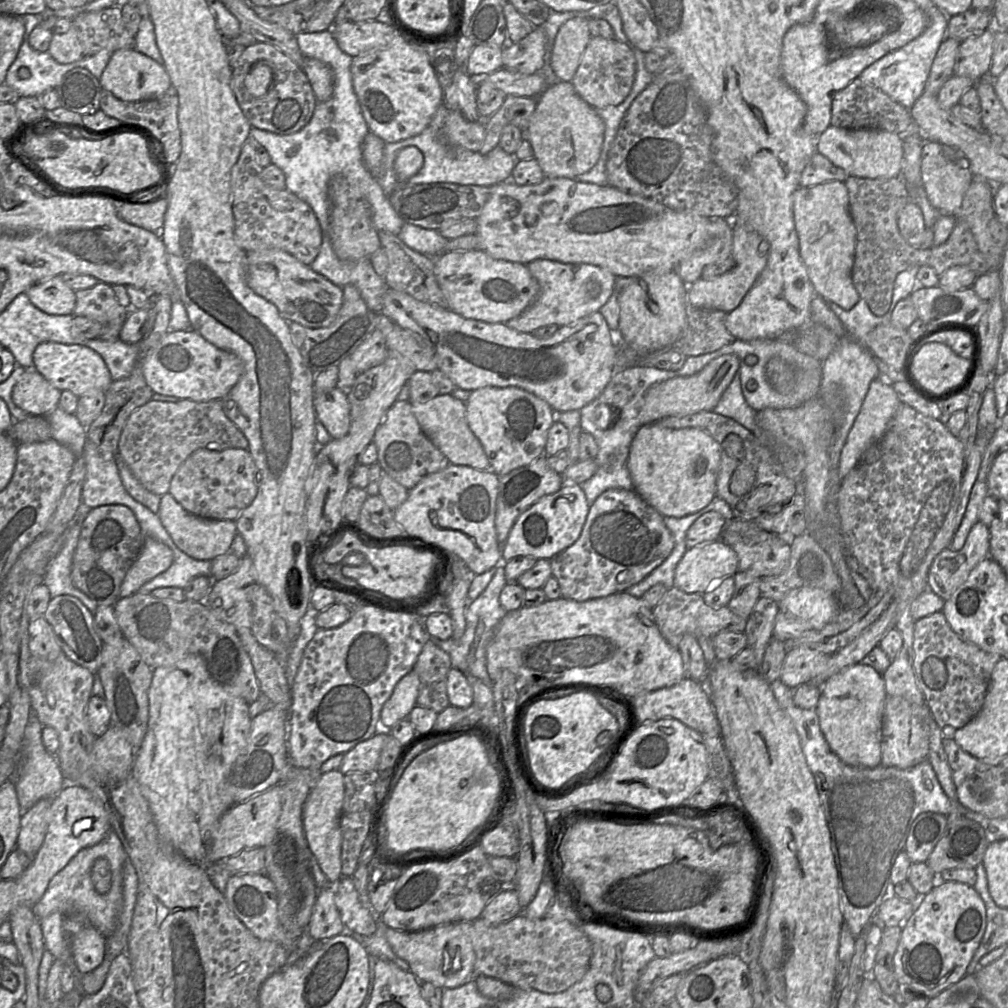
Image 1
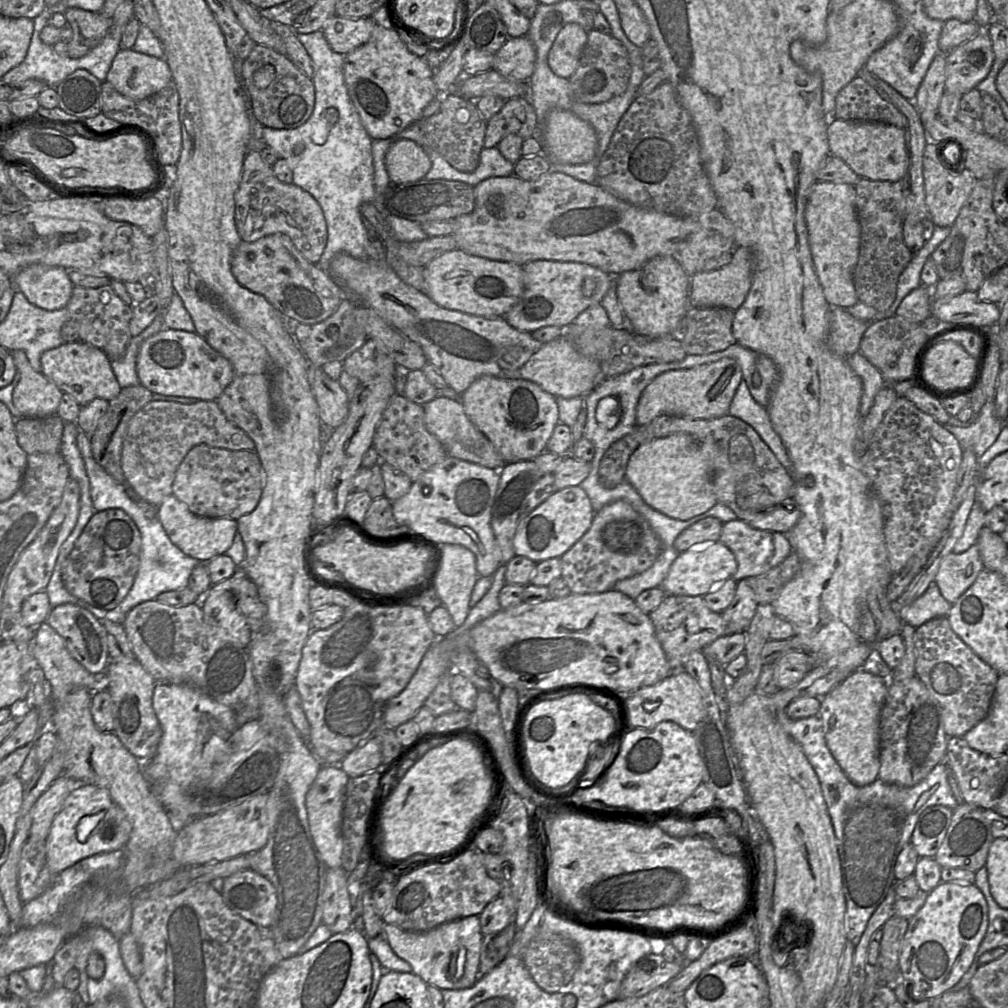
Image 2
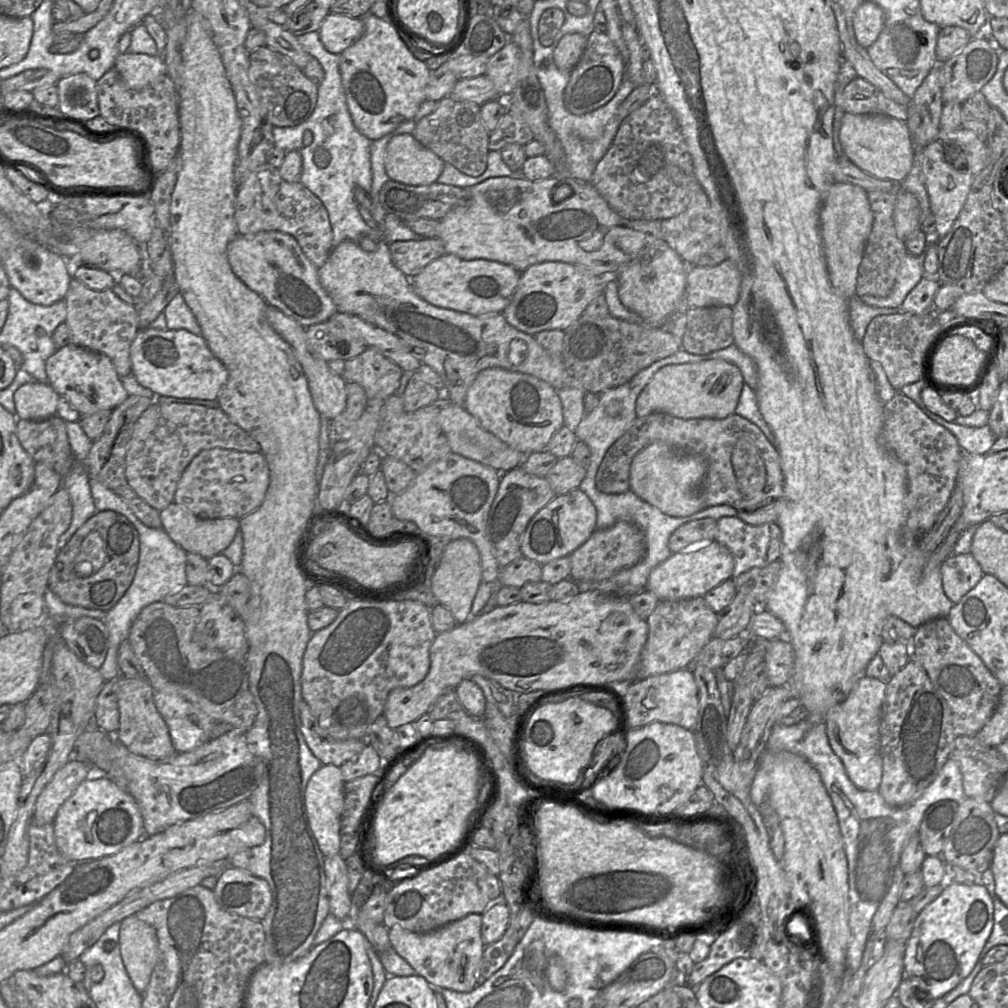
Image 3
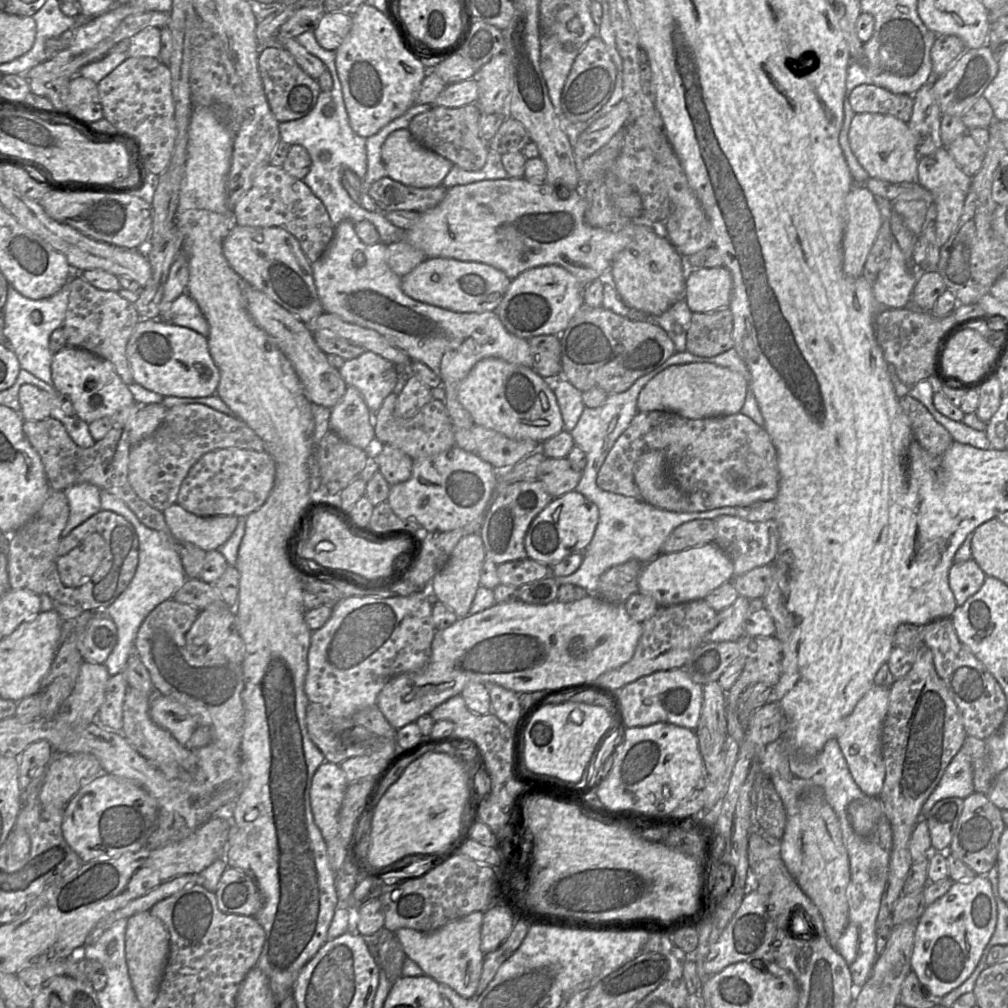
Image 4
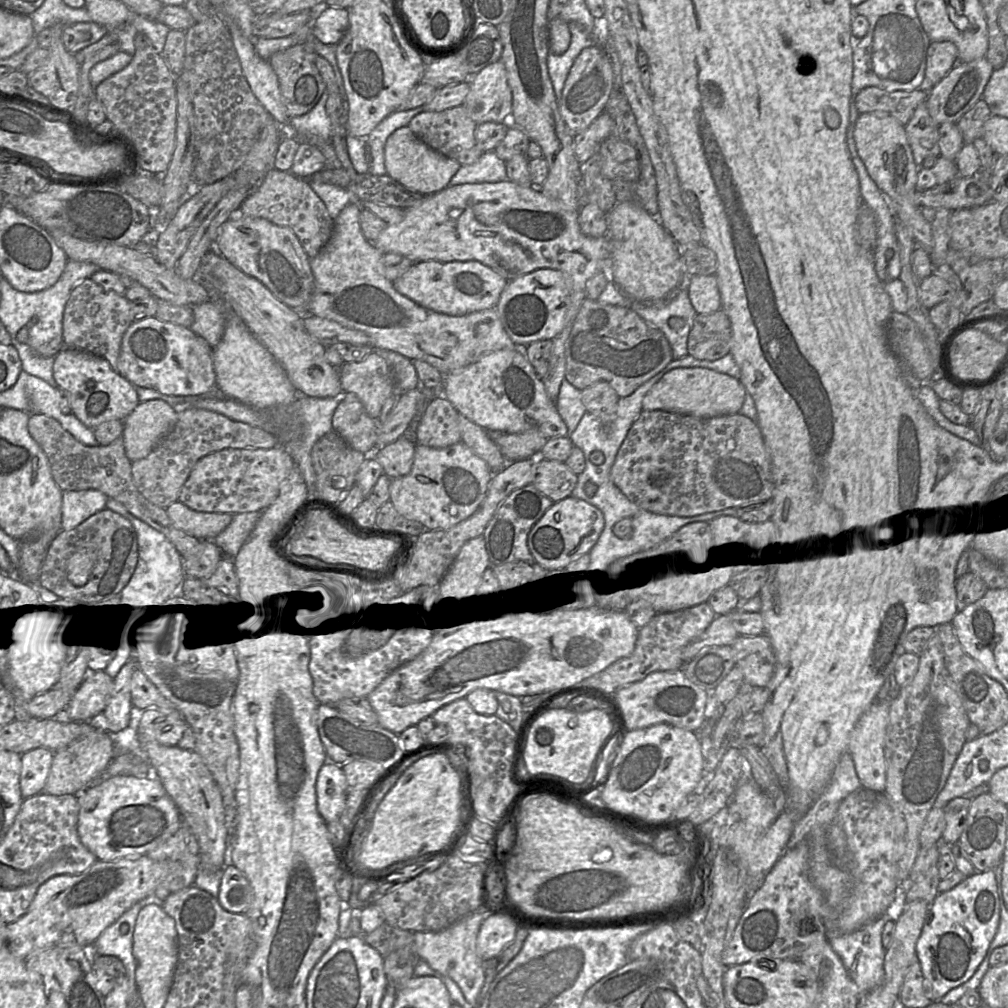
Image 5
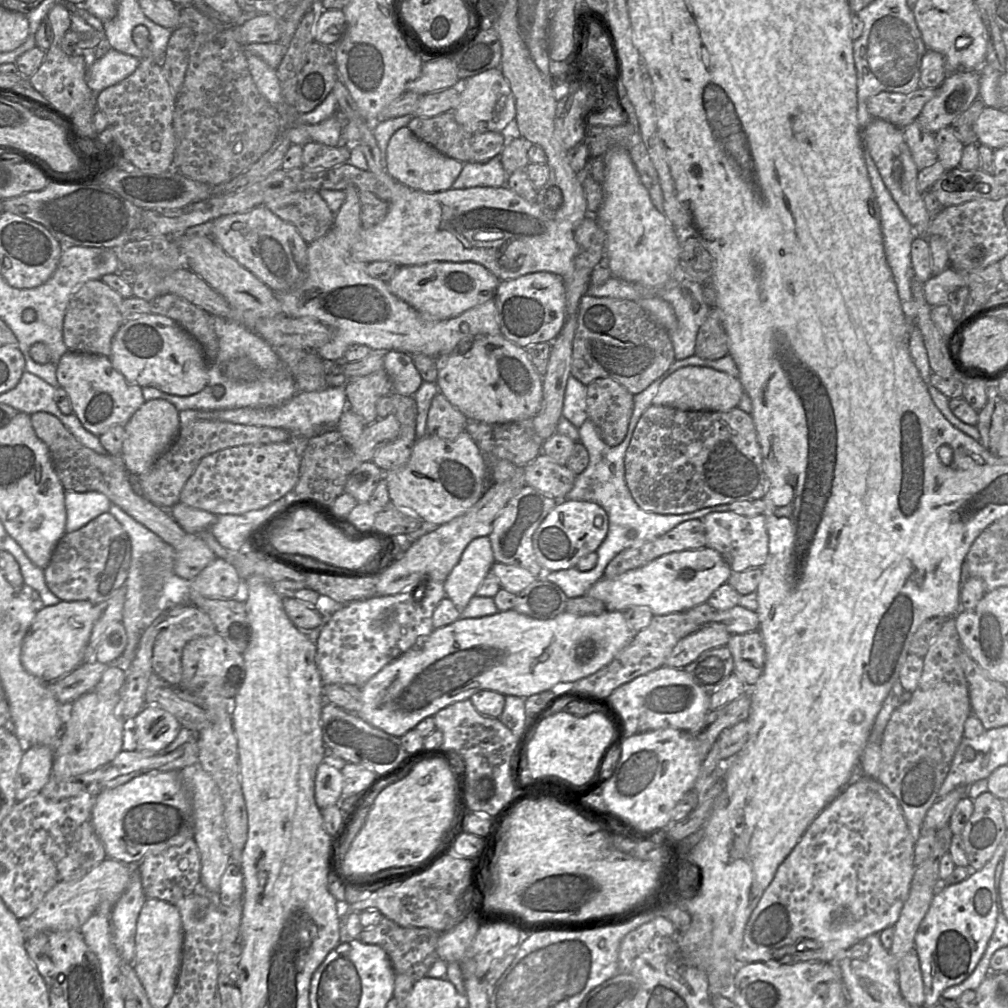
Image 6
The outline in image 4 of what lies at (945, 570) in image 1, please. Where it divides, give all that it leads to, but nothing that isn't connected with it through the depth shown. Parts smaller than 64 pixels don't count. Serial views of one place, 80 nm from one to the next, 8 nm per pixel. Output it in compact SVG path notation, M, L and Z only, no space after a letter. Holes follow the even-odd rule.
M973 558L962 563L954 562L949 570L949 585L957 606L962 606L969 597L977 593L986 577Z

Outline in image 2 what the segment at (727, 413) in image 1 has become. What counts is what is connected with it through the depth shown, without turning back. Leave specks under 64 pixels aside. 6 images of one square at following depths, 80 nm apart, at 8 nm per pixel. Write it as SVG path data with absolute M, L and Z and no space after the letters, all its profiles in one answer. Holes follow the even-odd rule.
M742 379L730 403L728 415L750 425L767 444L783 467L790 471L791 461L777 433L774 431L767 410L760 406Z

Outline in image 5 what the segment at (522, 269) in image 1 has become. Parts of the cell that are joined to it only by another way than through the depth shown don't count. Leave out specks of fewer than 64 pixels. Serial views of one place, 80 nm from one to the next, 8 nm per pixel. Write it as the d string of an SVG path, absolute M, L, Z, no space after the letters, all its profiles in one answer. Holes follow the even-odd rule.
M479 261L415 262L393 281L394 288L400 294L424 308L448 315L463 315L495 308L507 284L505 278Z

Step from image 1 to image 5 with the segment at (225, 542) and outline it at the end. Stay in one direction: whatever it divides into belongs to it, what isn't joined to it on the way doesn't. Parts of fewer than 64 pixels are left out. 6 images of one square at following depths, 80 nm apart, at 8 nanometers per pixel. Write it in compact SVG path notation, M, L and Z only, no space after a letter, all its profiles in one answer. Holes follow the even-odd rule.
M176 501L166 509L174 526L199 540L213 540L232 521L229 513L205 513Z

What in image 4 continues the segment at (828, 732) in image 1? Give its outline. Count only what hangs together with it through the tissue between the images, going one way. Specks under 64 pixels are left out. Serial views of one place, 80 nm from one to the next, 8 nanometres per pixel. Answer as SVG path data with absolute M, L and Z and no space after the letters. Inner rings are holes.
M875 684L844 720L844 730L836 738L853 780L865 795L871 797L879 796L885 778L882 727L888 710L889 693L890 688Z

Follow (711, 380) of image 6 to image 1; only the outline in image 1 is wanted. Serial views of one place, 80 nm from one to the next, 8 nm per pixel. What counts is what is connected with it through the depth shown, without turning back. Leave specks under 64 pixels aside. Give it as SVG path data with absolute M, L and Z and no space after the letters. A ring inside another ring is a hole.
M723 355L711 361L698 373L687 377L675 377L652 385L645 393L639 412L642 425L658 422L671 416L710 412L720 400L723 392L739 370L739 359L735 355Z

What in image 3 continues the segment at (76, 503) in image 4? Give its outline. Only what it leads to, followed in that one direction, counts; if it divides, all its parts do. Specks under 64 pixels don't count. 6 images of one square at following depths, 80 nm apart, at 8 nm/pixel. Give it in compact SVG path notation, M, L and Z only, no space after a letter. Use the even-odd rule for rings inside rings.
M76 462L62 486L70 495L72 502L72 521L69 528L61 535L58 542L58 551L61 550L73 534L95 513L96 508L91 494L90 478L83 463Z

